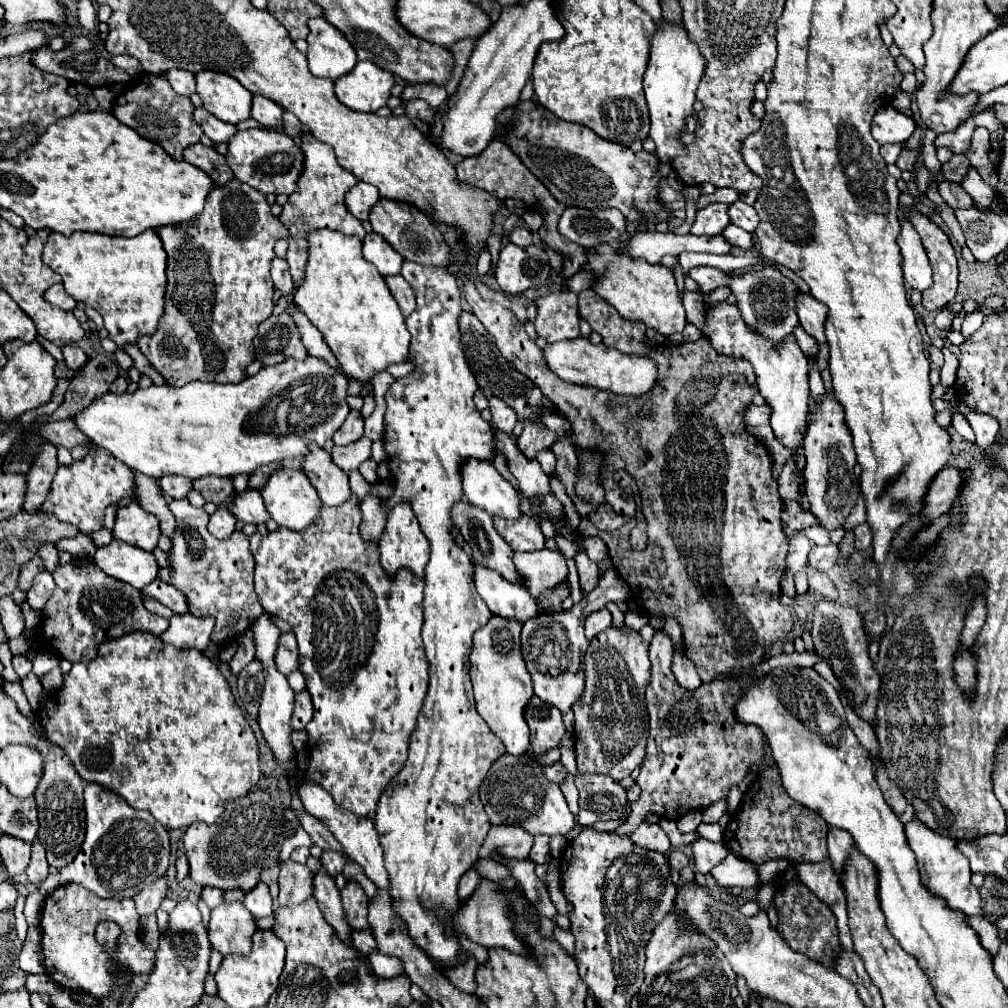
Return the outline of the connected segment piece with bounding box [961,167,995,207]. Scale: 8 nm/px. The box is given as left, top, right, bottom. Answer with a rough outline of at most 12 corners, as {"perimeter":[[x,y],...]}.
{"perimeter":[[975,167],[961,181],[963,189],[981,205],[991,205],[995,193]]}

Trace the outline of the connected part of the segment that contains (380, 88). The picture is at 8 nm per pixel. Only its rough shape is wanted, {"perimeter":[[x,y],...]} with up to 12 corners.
{"perimeter":[[371,61],[335,81],[335,95],[353,111],[385,107],[393,73]]}

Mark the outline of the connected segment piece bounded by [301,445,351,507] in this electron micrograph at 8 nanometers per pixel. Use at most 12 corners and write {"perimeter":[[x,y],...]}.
{"perimeter":[[311,445],[301,467],[325,507],[351,497],[347,473]]}

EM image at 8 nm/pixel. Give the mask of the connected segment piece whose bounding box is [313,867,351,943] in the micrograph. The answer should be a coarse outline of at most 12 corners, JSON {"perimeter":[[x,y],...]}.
{"perimeter":[[313,875],[313,897],[327,923],[349,943],[351,927],[333,877]]}

